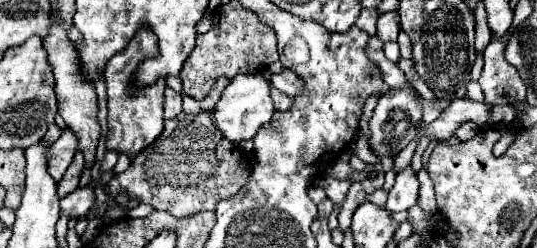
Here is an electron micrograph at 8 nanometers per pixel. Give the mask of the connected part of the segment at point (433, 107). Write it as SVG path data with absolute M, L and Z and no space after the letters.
M422 100L422 110L424 110L424 120L420 126L426 126L430 124L430 120L436 120L440 116L440 112L448 106L448 100L436 100L436 102L430 102L430 100Z

